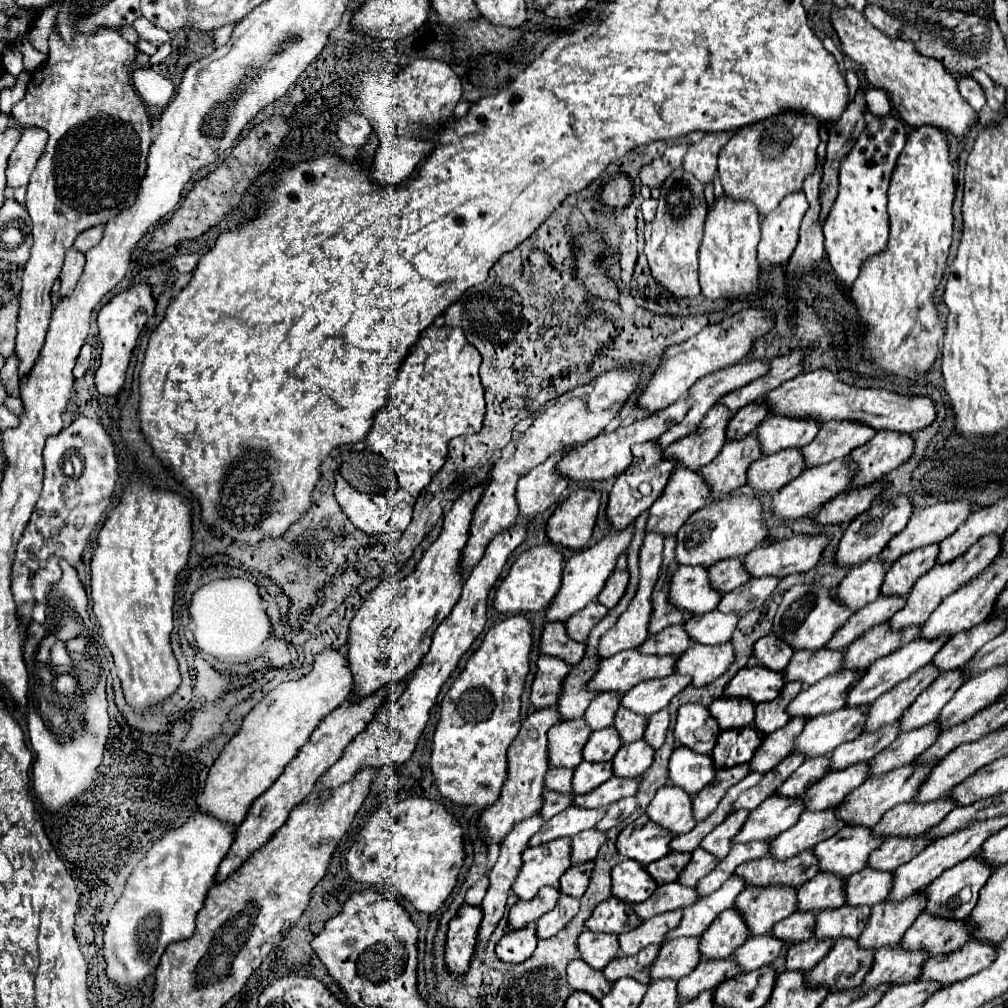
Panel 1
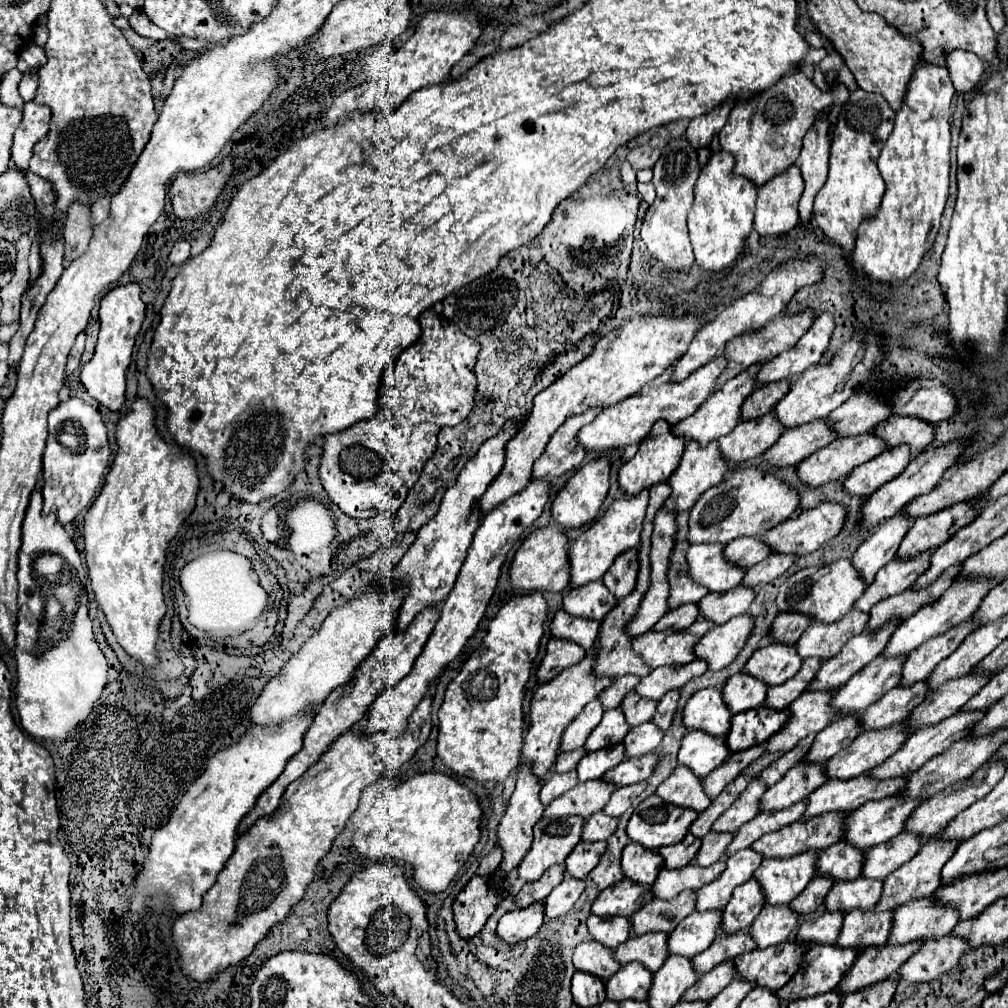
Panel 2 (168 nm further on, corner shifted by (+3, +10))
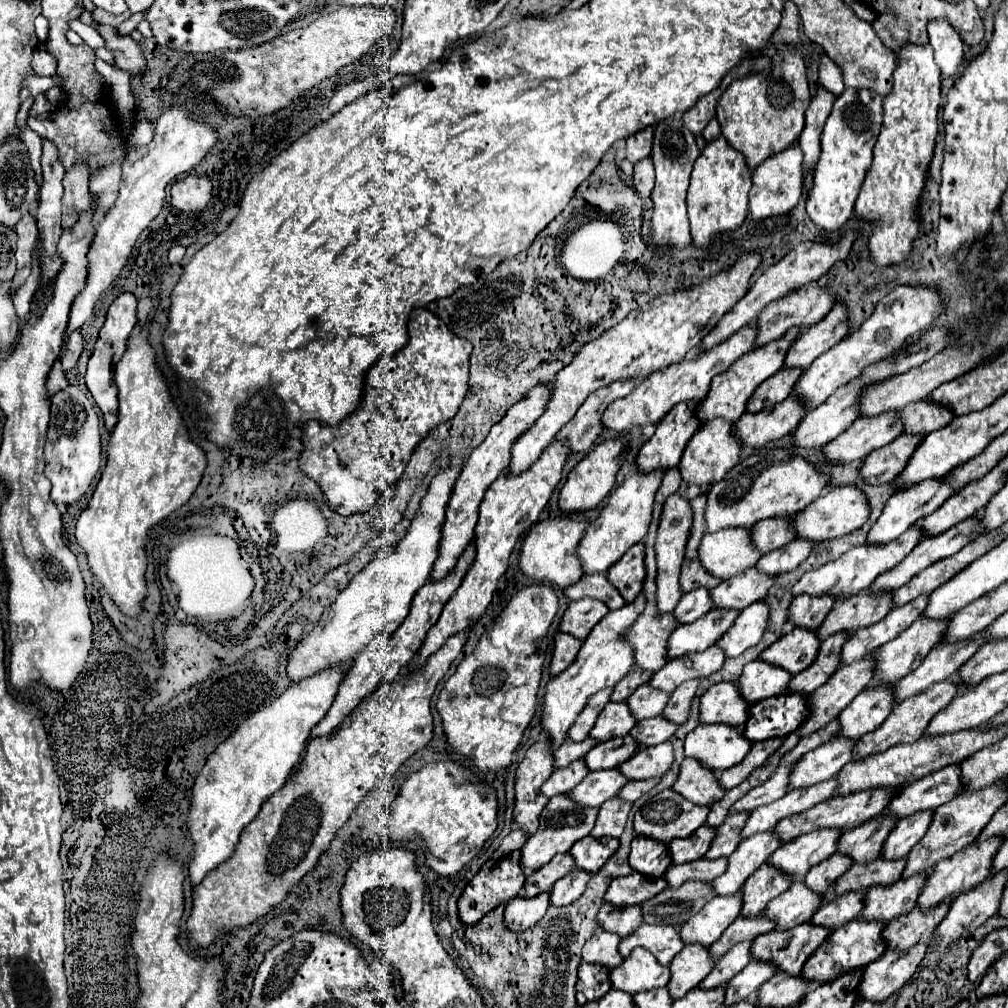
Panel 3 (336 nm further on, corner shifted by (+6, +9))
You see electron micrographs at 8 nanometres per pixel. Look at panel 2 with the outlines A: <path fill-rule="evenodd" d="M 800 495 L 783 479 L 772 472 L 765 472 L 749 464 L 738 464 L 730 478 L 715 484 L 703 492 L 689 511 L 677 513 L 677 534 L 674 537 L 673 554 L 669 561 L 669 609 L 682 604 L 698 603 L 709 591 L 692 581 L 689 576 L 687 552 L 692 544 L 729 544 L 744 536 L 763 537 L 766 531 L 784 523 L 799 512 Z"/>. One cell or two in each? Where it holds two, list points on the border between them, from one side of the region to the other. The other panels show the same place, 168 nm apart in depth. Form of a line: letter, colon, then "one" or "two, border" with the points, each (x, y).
A: two, border (689, 511), (687, 540), (691, 544)

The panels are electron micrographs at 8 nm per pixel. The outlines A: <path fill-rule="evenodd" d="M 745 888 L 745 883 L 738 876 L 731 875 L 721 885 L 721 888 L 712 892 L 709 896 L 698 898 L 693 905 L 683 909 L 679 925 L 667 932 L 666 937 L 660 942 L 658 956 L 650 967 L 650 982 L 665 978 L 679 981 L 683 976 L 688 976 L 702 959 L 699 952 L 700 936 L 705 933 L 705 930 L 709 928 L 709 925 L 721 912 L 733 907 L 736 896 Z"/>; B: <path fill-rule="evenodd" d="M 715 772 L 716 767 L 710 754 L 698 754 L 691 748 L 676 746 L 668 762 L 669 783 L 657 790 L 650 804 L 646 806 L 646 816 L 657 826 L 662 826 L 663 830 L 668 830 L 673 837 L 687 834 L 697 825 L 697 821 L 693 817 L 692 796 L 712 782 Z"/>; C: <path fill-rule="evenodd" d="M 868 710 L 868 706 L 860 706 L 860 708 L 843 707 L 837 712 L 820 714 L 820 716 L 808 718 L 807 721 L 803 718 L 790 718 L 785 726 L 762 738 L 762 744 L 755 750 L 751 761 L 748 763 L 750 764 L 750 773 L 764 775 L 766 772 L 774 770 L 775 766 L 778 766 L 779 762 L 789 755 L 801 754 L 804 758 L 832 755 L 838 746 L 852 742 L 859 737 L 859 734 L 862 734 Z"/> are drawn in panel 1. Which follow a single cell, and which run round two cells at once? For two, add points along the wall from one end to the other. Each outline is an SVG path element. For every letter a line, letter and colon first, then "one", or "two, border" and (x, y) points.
A: two, border (699, 937), (674, 937), (660, 945)
B: two, border (669, 783), (681, 787), (691, 796)
C: two, border (806, 721), (792, 741), (792, 754)

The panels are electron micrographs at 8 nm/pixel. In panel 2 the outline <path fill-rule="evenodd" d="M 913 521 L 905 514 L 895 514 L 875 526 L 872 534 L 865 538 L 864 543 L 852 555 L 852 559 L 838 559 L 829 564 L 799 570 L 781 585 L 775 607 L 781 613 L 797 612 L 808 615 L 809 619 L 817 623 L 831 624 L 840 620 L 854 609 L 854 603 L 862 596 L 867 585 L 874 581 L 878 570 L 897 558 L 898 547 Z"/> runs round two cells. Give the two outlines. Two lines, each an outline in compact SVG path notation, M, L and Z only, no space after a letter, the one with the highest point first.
M895 514L875 526L872 534L857 548L852 555L852 563L867 585L874 581L880 568L897 558L898 547L913 521L905 514Z
M838 559L829 564L804 568L787 578L777 593L775 607L779 612L808 615L817 623L831 624L854 609L854 603L867 588L862 575L854 568L852 559Z

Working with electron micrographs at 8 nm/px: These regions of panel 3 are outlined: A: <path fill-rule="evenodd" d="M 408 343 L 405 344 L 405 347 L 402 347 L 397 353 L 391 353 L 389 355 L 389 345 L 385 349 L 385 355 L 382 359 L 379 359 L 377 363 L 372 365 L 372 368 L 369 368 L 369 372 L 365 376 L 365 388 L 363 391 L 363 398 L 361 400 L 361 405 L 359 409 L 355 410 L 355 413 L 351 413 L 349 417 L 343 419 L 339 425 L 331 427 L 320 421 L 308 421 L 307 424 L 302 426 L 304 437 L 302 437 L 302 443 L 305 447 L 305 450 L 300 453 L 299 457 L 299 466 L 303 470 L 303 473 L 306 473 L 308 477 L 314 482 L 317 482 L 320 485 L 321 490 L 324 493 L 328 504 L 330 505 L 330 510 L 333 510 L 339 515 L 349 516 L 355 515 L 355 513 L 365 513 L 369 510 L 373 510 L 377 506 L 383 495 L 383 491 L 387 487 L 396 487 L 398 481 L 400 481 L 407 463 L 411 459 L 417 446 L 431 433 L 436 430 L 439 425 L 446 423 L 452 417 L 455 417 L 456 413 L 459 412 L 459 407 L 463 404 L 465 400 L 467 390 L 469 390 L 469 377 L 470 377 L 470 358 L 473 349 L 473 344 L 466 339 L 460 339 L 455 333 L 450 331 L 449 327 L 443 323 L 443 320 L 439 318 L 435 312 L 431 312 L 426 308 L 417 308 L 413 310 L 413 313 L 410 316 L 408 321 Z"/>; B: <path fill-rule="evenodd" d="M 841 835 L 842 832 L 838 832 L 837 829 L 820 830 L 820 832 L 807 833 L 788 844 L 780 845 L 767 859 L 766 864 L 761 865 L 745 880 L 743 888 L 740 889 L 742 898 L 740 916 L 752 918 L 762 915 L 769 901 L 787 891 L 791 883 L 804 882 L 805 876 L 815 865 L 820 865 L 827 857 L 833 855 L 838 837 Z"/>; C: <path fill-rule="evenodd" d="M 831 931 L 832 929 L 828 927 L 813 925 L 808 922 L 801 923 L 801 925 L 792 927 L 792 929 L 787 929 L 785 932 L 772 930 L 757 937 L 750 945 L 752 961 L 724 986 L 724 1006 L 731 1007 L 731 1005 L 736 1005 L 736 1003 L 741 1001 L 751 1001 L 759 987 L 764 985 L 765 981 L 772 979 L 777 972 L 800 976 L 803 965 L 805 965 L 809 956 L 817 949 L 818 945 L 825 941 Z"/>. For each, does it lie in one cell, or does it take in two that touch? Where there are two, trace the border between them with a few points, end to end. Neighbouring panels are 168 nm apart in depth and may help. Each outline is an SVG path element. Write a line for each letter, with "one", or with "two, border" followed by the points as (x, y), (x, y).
A: one
B: two, border (766, 864), (781, 872), (791, 882)
C: two, border (752, 960), (769, 962), (777, 971)

